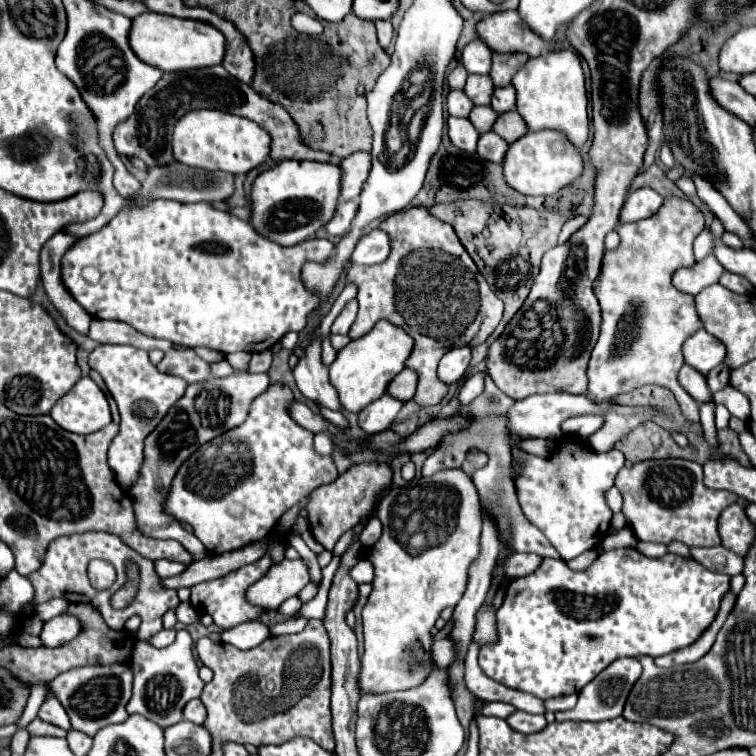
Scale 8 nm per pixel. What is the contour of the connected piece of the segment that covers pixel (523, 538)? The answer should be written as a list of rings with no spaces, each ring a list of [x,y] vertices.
[[[485,376],[483,394],[477,396],[471,404],[459,408],[459,416],[465,416],[469,420],[469,424],[457,432],[447,432],[447,436],[443,436],[441,442],[427,456],[421,472],[423,472],[423,476],[433,476],[435,472],[441,472],[447,468],[461,468],[469,450],[477,448],[477,450],[485,452],[489,462],[473,474],[473,484],[479,492],[481,510],[487,512],[487,516],[491,516],[491,520],[495,520],[495,524],[499,528],[499,542],[505,540],[503,534],[507,534],[507,530],[509,530],[509,536],[511,536],[509,542],[515,552],[535,552],[545,558],[559,558],[557,550],[549,544],[549,540],[543,536],[543,532],[525,518],[521,504],[517,500],[515,484],[511,480],[511,476],[513,476],[511,474],[511,446],[509,446],[511,434],[507,428],[507,412],[513,404],[515,404],[515,400],[509,398],[507,394],[503,394],[495,386],[495,382],[489,376]]]

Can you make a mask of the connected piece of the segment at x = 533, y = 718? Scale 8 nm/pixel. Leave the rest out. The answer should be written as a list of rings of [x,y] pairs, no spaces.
[[[519,710],[507,718],[507,724],[511,724],[511,728],[521,734],[533,734],[533,732],[543,730],[547,726],[547,720],[545,720],[545,716],[527,714],[527,712]]]

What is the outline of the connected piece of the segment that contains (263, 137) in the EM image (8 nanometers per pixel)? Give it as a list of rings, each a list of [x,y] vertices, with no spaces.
[[[191,110],[177,124],[173,132],[175,158],[187,166],[203,170],[223,170],[229,174],[247,174],[269,158],[269,142],[265,130],[255,122],[227,114],[221,110]]]

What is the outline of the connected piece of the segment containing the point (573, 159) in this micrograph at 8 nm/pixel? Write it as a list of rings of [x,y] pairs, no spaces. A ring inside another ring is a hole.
[[[539,130],[527,132],[519,140],[515,140],[503,160],[503,178],[507,186],[515,188],[523,196],[549,196],[559,192],[563,186],[569,186],[583,170],[583,160],[579,150],[569,144],[561,132],[555,130]]]

